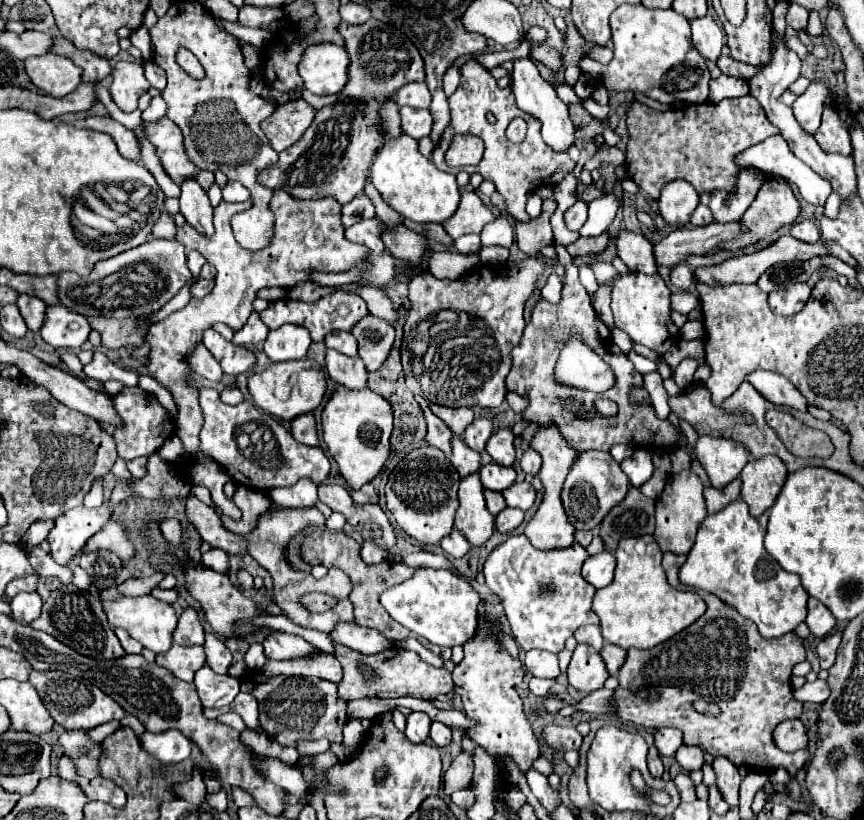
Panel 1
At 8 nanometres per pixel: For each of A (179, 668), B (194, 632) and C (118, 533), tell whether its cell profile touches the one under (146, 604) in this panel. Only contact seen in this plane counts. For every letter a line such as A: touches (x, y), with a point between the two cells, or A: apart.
A: touches (166, 650)
B: touches (174, 630)
C: apart

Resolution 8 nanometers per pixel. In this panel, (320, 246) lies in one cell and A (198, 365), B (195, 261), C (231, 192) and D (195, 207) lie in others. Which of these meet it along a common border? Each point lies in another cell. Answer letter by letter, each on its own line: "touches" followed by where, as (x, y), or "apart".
A: touches (187, 355)
B: touches (199, 252)
C: touches (235, 201)
D: touches (201, 233)

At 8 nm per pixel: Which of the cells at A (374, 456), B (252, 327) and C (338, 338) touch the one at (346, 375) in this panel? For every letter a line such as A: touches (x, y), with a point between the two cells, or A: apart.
A: touches (351, 389)
B: apart
C: touches (342, 353)

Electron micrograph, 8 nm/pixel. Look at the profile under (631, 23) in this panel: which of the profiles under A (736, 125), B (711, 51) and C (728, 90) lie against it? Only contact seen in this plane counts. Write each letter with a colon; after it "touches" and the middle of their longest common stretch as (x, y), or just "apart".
A: touches (694, 102)
B: touches (694, 44)
C: touches (709, 90)

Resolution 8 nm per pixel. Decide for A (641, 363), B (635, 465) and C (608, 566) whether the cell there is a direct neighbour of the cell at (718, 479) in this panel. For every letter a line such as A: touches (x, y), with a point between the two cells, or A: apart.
A: apart
B: apart
C: apart

